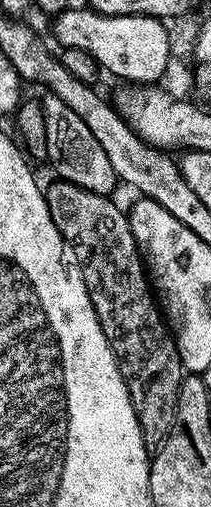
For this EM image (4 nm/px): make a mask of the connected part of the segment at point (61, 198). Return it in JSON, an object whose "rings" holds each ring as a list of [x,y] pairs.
{"rings":[[[53,180],[44,192],[51,220],[80,265],[99,324],[120,361],[145,445],[156,448],[169,437],[177,416],[183,367],[177,339],[151,289],[126,211],[120,210],[112,197],[87,192],[87,188],[64,180]]]}

